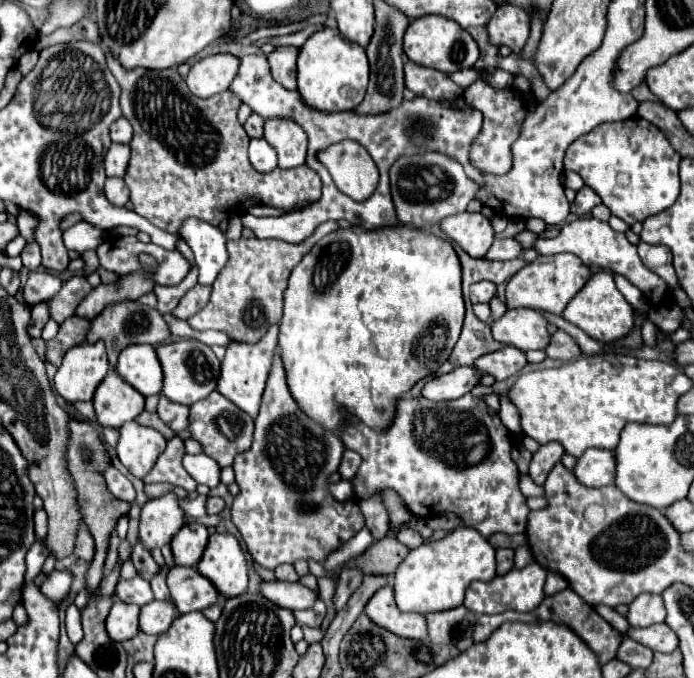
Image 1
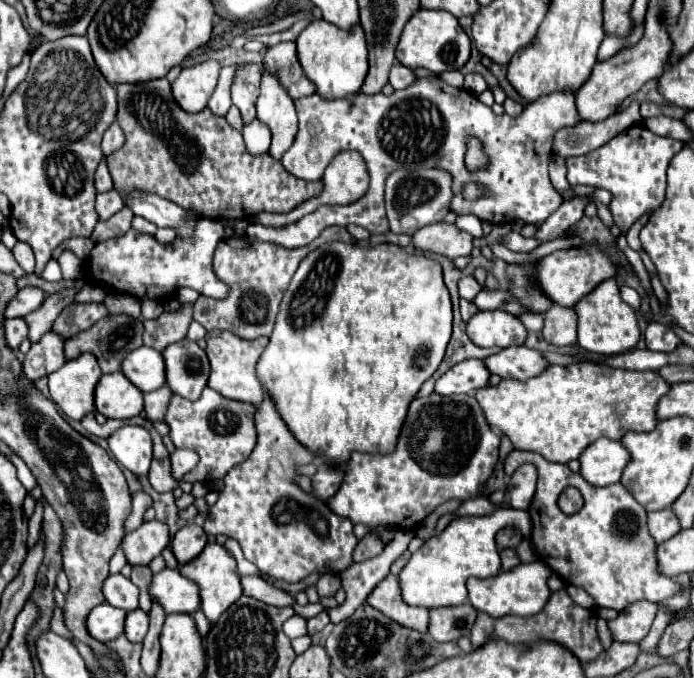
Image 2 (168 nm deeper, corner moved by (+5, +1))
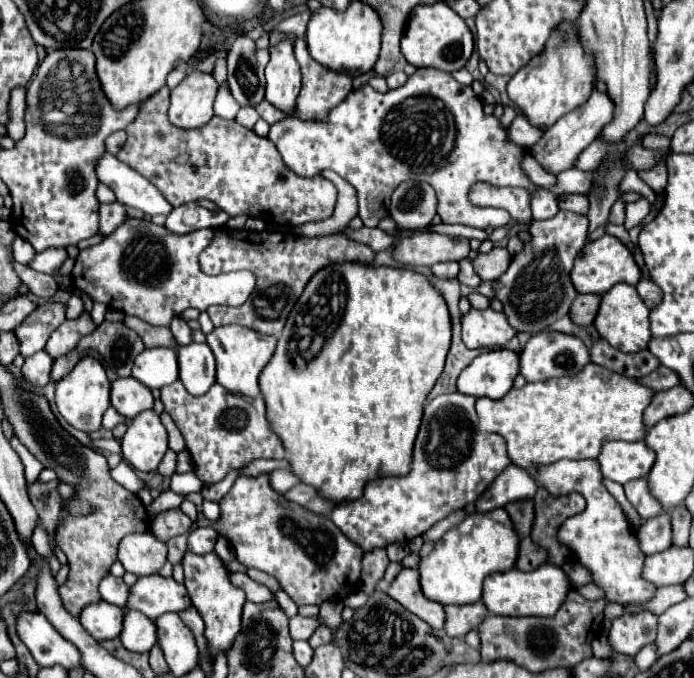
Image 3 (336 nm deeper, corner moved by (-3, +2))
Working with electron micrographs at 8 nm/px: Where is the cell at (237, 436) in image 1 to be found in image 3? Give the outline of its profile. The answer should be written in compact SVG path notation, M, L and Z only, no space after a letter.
M175 381L173 385L161 387L161 401L187 443L187 451L193 461L193 473L205 485L221 481L233 469L247 467L253 459L285 457L279 439L269 429L265 401L261 397L243 397L241 393L223 389L219 383L215 383L209 393L195 397L183 387L181 381Z

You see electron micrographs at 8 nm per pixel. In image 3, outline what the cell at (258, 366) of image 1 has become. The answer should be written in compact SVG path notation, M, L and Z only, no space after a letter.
M225 325L225 327L215 327L207 335L207 345L211 347L215 359L217 359L217 383L223 385L227 391L233 393L243 393L247 397L259 397L259 375L273 357L277 337L275 335L265 335L259 331L253 331L243 325Z

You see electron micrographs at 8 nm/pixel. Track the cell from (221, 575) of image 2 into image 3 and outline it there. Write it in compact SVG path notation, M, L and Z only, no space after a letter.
M187 551L183 555L183 569L185 569L185 589L189 593L189 599L205 621L207 653L215 661L219 653L227 653L233 647L233 641L241 629L241 607L245 603L245 597L243 593L239 593L239 589L235 589L235 585L231 585L231 581L227 581L229 571L225 569L217 553L195 555Z

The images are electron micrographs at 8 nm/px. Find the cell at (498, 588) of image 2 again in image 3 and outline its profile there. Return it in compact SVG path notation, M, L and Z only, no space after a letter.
M543 563L535 571L527 571L527 573L519 569L509 569L503 573L489 575L483 585L483 603L493 615L553 617L563 605L563 601L567 599L569 591L571 591L571 581L565 575L565 571L557 565Z

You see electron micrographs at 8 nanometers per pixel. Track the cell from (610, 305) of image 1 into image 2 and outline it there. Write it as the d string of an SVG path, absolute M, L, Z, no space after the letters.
M613 278L603 280L593 292L583 296L573 306L577 314L577 332L579 332L579 346L597 352L597 354L623 354L629 352L637 340L639 340L639 324L637 324L637 314L619 298L619 288Z

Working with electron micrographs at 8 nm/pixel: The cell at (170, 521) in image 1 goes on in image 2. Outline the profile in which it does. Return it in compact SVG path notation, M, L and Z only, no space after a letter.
M149 520L123 540L123 550L129 564L149 564L169 544L169 528L165 522Z

